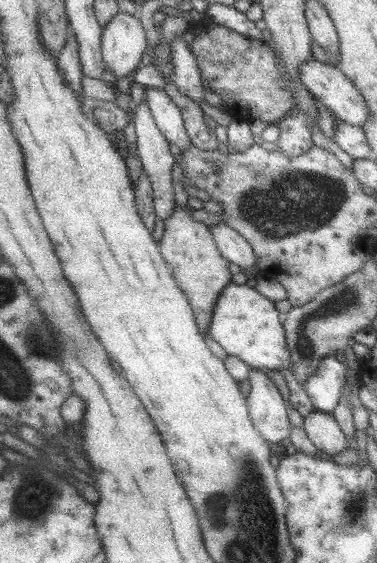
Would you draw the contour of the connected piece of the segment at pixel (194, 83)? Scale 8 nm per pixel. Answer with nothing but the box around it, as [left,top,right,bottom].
[167,34,206,104]

